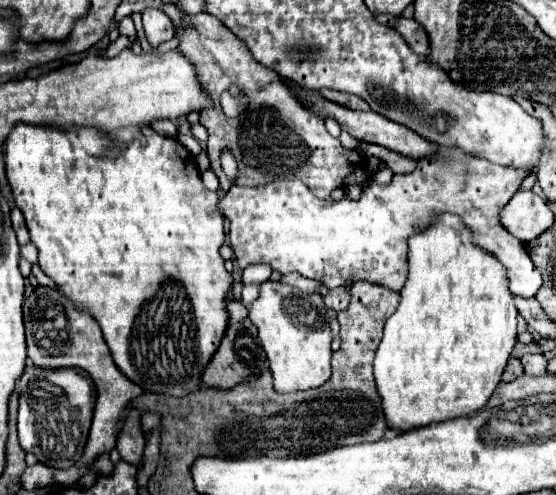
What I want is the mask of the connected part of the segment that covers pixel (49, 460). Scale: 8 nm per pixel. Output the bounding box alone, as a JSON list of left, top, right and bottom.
[18,366,96,468]

